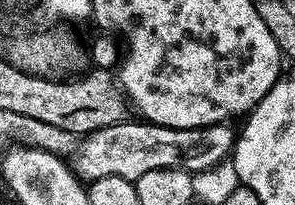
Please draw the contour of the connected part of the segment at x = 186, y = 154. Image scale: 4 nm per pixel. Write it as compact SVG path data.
M126 119L82 136L77 152L71 158L71 168L85 183L107 175L119 175L136 183L140 177L147 175L147 171L156 169L185 169L194 175L215 167L232 154L235 129L231 126L222 123L204 125L201 129L172 129L144 119Z

